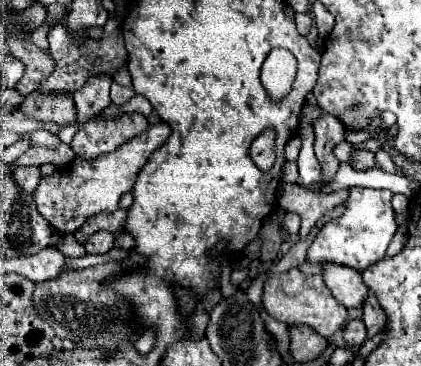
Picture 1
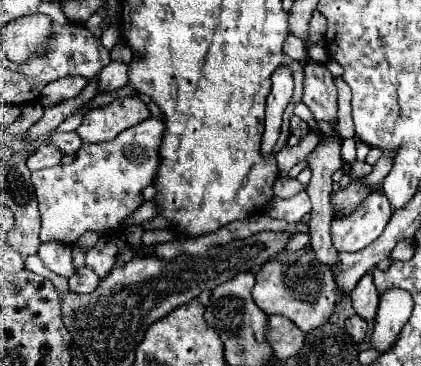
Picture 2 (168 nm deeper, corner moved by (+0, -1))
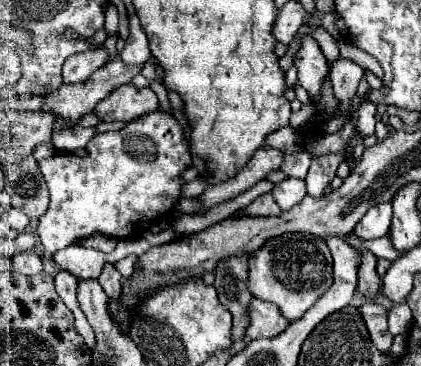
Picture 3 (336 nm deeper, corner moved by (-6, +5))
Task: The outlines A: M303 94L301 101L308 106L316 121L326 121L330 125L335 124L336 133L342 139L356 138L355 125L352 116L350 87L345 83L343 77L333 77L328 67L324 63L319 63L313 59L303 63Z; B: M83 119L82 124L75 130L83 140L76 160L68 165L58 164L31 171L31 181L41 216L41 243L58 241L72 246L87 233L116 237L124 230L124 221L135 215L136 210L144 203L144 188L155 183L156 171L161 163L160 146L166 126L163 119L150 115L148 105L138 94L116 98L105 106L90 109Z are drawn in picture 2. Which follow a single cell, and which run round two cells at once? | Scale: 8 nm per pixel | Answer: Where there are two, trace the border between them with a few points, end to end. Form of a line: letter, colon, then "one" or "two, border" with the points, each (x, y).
A: two, border (334, 77), (333, 82), (337, 91), (335, 124)
B: two, border (150, 115), (142, 121), (123, 129), (108, 141), (83, 143)

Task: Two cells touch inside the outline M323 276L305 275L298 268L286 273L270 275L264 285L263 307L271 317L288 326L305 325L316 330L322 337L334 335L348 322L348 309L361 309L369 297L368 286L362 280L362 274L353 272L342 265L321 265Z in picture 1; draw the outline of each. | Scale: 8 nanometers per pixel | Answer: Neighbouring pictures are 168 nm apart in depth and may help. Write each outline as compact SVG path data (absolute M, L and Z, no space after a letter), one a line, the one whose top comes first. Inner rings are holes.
M326 264L323 268L323 278L338 303L350 309L361 309L369 297L368 286L362 280L362 274L353 272L351 268L342 265Z
M298 268L286 273L270 275L264 285L263 307L271 317L288 326L305 325L316 330L322 337L334 335L348 322L348 309L336 301L321 275L305 275Z

